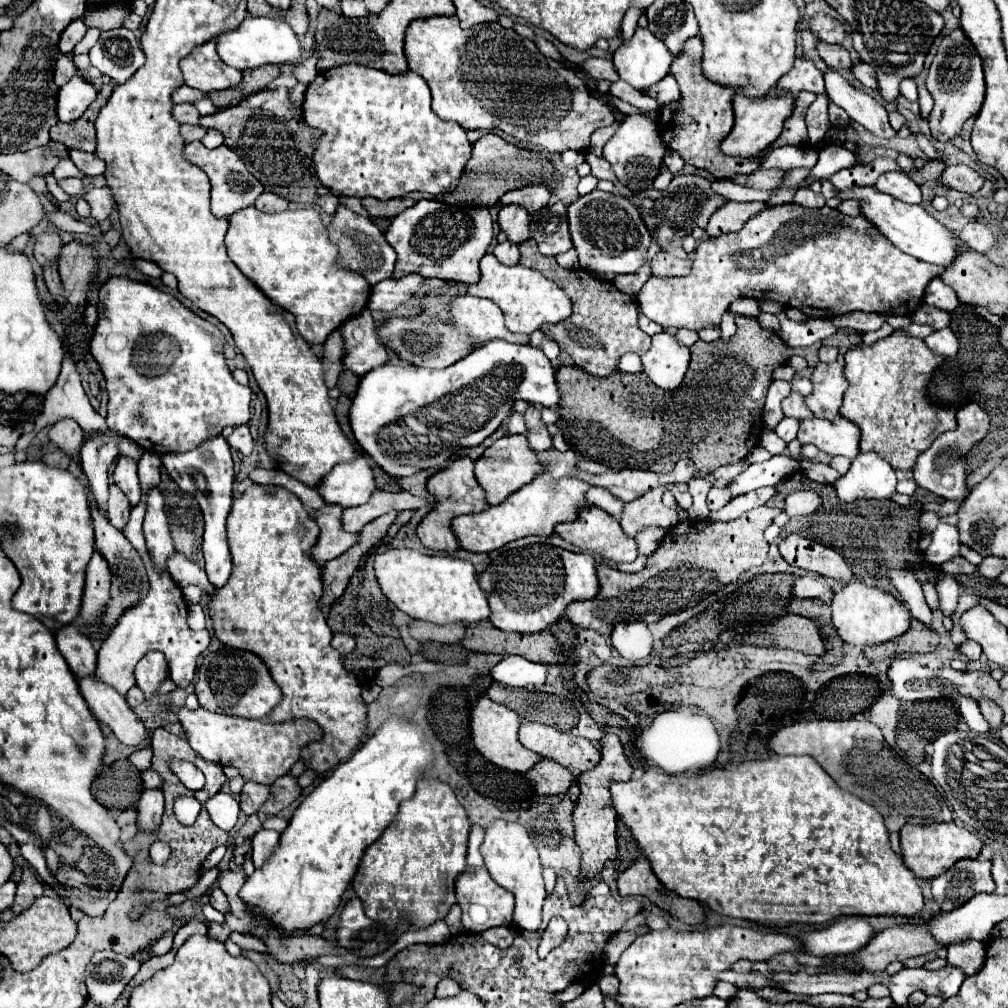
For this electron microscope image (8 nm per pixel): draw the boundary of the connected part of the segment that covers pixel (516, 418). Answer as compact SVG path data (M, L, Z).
M512 413L508 419L508 433L526 433L524 427L524 415L522 413Z

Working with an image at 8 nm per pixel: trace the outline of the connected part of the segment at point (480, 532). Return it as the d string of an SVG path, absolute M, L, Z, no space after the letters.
M544 471L532 483L512 493L512 497L508 497L504 503L496 507L488 507L486 511L476 513L476 515L456 517L452 521L452 529L458 537L460 547L466 551L474 551L474 553L488 553L488 551L500 549L502 545L514 539L528 537L528 535L550 537L558 523L574 521L576 515L580 515L580 509L590 505L586 501L588 489L590 485L586 481L580 481L576 477L554 479L548 471Z

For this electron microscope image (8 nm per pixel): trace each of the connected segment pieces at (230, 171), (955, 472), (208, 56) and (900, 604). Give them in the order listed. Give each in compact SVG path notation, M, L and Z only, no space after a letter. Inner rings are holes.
M192 141L186 145L184 155L188 161L198 165L208 175L212 185L212 213L216 217L230 217L232 213L254 205L254 201L264 193L264 185L260 185L260 181L252 177L242 159L236 153L232 153L232 149L228 149L226 145L220 145L216 149L206 149L202 141Z
M964 403L958 409L958 427L954 431L942 433L930 449L926 449L926 453L920 453L916 467L914 467L914 479L920 487L932 491L934 495L948 499L948 501L958 501L962 503L966 499L966 455L968 451L984 439L984 435L988 433L988 415L976 405L976 403Z
M214 41L196 47L180 61L180 67L186 85L206 93L216 89L230 89L242 81L242 73L238 69L232 69L220 61Z
M850 581L832 599L832 623L838 629L840 639L850 645L878 645L908 631L910 611L904 601L892 593L868 587L860 581Z

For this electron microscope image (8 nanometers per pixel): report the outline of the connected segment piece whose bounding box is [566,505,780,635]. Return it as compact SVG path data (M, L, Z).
M762 505L728 523L708 519L682 521L666 533L664 541L650 555L642 571L624 573L616 567L598 565L600 593L590 601L570 603L566 617L582 629L594 629L600 635L608 635L620 621L628 623L640 619L644 623L652 623L666 615L690 609L708 595L736 583L738 577L750 567L762 565L762 555L766 561L768 541L764 539L764 529L772 525L772 519L778 513L780 509Z

